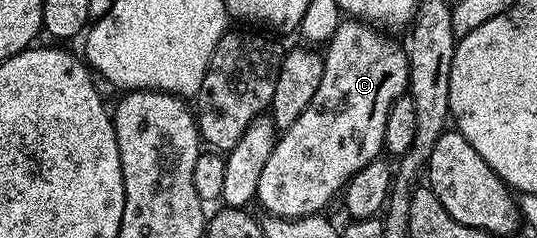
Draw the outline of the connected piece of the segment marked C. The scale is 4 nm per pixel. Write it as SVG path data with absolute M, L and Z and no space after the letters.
M346 19L325 46L324 75L320 79L320 88L316 90L316 95L312 95L312 103L308 103L304 115L300 115L292 127L281 132L260 175L260 187L256 187L257 204L262 204L269 216L293 219L321 214L325 210L322 208L337 193L339 196L345 190L360 167L368 167L368 163L383 156L384 123L388 123L388 111L392 103L407 92L410 83L405 48L384 34L364 20Z

